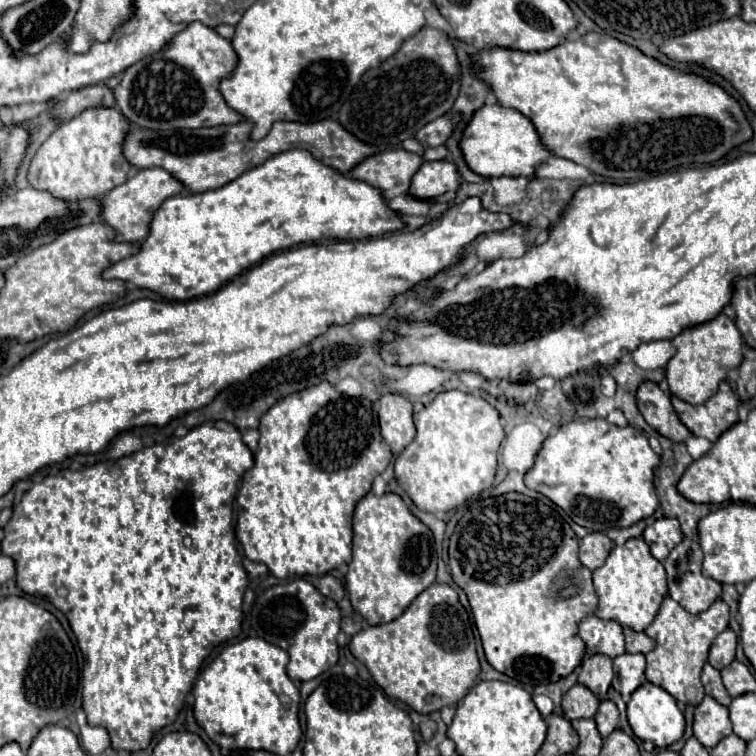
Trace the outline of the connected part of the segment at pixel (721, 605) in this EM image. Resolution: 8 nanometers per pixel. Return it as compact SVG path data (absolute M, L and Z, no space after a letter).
M666 595L656 619L646 627L646 635L656 641L656 649L646 655L646 679L666 689L674 699L698 705L704 699L704 687L700 683L702 665L708 661L712 641L728 627L728 619L728 605L722 599L716 599L706 611L692 615Z

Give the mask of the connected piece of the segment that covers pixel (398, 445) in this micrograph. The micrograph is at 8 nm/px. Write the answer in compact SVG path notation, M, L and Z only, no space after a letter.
M386 393L380 399L378 423L382 437L394 455L402 453L416 437L416 427L412 421L412 403L398 393Z

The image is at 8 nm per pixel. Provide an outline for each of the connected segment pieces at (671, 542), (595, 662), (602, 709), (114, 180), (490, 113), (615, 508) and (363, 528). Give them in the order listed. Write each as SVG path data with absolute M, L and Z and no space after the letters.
M662 517L644 529L642 539L648 543L652 555L658 561L664 561L668 557L668 553L684 539L684 535L682 535L680 523L676 519Z
M592 655L586 657L580 667L582 671L578 675L578 683L586 685L598 699L606 699L606 693L614 677L612 659L608 655Z
M606 699L606 701L600 703L594 719L596 719L596 725L600 729L600 735L608 737L616 729L616 725L618 725L618 707L612 701Z
M88 109L56 127L32 157L28 183L34 189L44 189L62 201L102 199L116 185L128 179L132 165L122 155L124 133L130 123L116 109Z
M484 105L484 107L476 109L470 123L464 127L464 133L466 133L466 137L462 135L462 139L460 139L460 151L464 155L464 161L468 163L468 167L474 173L478 173L482 177L502 177L502 175L532 177L534 175L534 165L542 163L550 155L544 149L534 125L522 113L518 113L516 109L506 109L502 105Z
M596 417L588 421L570 421L566 425L560 425L554 435L546 437L534 467L524 475L524 483L526 487L540 491L558 507L562 507L578 525L586 527L588 531L604 533L612 527L630 527L656 511L658 497L654 489L654 469L658 465L660 457L650 447L648 437L642 435L636 427L618 427L602 417Z
M372 491L358 501L352 517L352 528L352 561L346 573L346 587L352 607L370 625L390 623L406 611L406 607L416 599L418 593L422 593L436 581L436 553L432 551L432 531L418 517L412 515L400 495L384 493L376 497Z

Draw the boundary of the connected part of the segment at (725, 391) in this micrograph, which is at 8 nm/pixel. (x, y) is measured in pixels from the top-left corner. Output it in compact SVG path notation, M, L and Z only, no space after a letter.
M726 381L720 383L720 391L716 395L698 407L678 397L672 397L672 405L680 421L684 421L694 435L706 437L712 443L734 423L738 423L738 399Z

